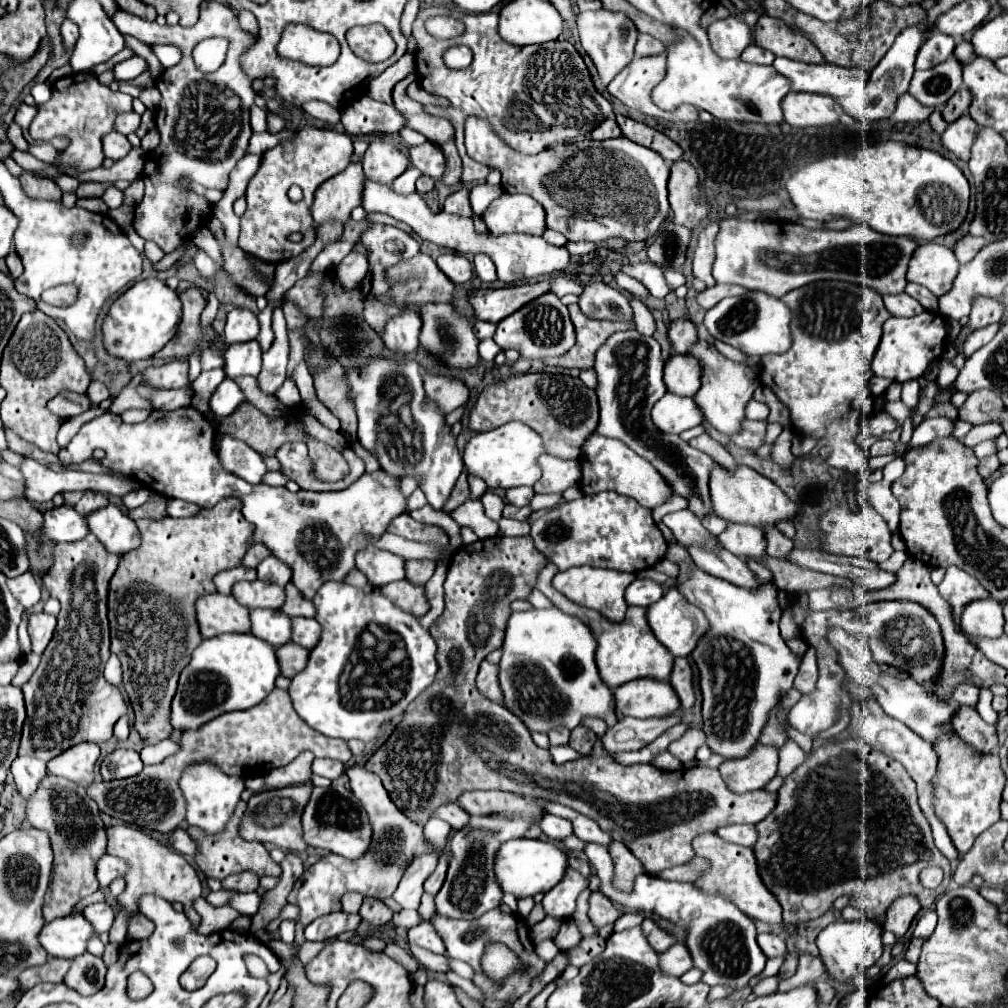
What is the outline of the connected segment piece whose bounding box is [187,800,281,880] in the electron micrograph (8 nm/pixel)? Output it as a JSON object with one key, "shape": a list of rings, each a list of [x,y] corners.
{"shape":[[[241,800],[235,814],[233,814],[233,820],[225,826],[225,832],[221,832],[217,836],[205,836],[205,832],[201,832],[199,828],[187,828],[187,832],[199,844],[199,852],[195,856],[195,862],[205,872],[205,876],[213,876],[213,878],[223,880],[229,874],[237,874],[237,872],[245,872],[245,870],[251,870],[257,876],[281,876],[281,866],[269,856],[267,848],[261,842],[247,842],[239,836],[237,824],[239,824],[245,808],[247,808],[247,804]]]}

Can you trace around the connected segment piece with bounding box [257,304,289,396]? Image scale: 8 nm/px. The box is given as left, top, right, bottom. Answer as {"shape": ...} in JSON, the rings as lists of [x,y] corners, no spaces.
{"shape":[[[277,304],[273,310],[273,332],[275,340],[271,348],[263,354],[263,366],[257,376],[257,386],[269,396],[275,396],[277,388],[285,382],[285,370],[289,360],[289,338],[283,318],[283,304]]]}

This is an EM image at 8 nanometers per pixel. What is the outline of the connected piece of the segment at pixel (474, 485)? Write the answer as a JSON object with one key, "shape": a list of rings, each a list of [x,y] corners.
{"shape":[[[469,476],[469,494],[471,494],[471,500],[479,500],[487,490],[487,484],[477,478],[477,476]]]}

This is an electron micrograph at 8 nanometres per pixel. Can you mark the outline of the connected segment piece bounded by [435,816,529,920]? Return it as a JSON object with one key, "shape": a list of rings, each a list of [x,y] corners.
{"shape":[[[471,816],[471,822],[467,828],[457,830],[451,836],[449,842],[449,852],[453,854],[453,860],[449,864],[449,872],[445,878],[443,888],[435,896],[437,904],[437,914],[439,916],[449,916],[449,918],[479,918],[485,912],[497,908],[501,904],[501,888],[495,882],[495,872],[493,872],[493,858],[499,850],[499,846],[507,840],[521,838],[527,832],[529,824],[517,818],[505,820],[499,816]]]}

